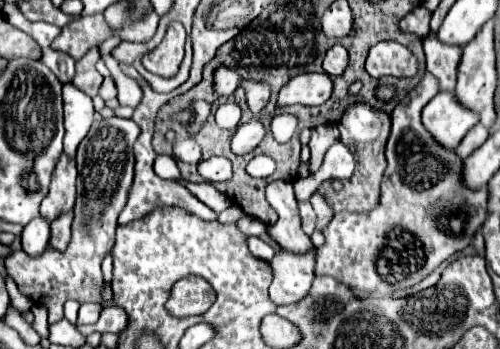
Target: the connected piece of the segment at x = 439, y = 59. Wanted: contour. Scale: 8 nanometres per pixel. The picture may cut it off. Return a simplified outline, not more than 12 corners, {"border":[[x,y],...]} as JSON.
{"border":[[438,36],[422,42],[440,90],[454,90],[462,48]]}

